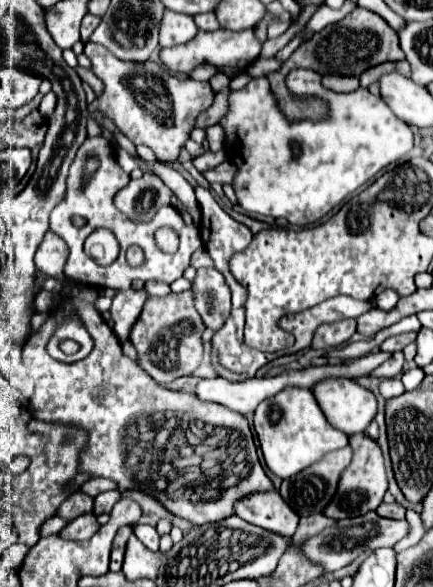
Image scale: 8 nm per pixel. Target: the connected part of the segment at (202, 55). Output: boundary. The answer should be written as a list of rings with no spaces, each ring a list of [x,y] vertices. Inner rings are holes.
[[[217,29],[217,31],[199,31],[189,43],[177,45],[177,47],[167,47],[161,49],[159,61],[173,73],[181,75],[191,75],[191,71],[203,63],[221,67],[221,65],[231,65],[231,67],[247,67],[251,65],[261,51],[261,43],[253,35],[253,29],[245,29],[241,33],[227,31],[227,29]]]

